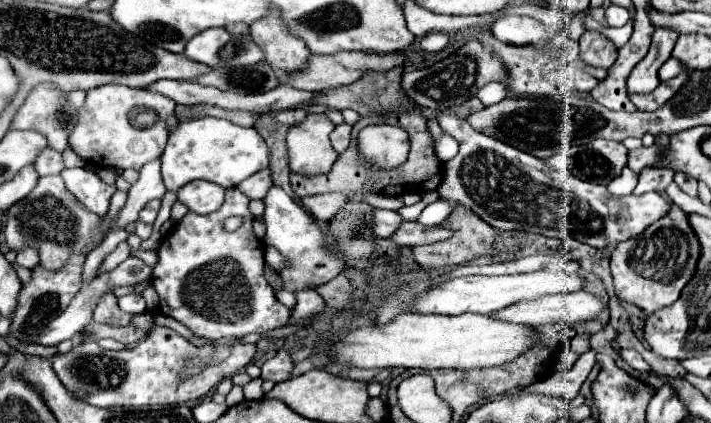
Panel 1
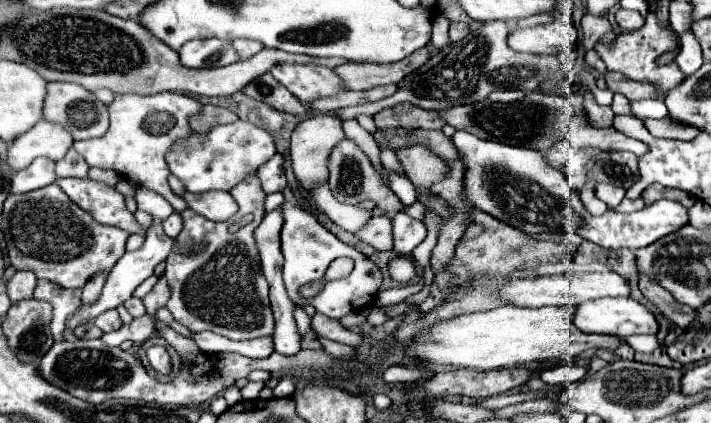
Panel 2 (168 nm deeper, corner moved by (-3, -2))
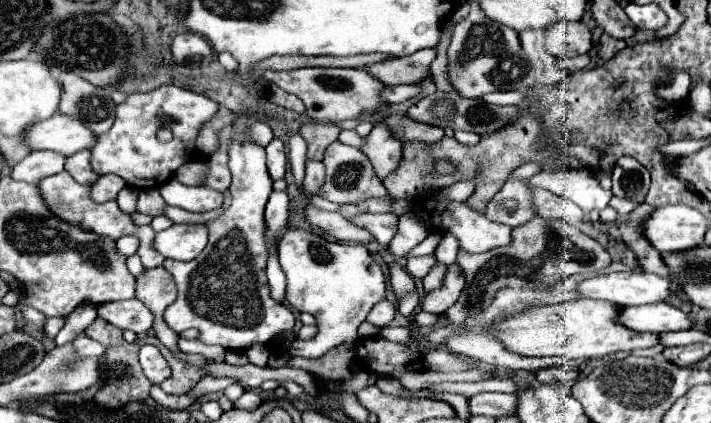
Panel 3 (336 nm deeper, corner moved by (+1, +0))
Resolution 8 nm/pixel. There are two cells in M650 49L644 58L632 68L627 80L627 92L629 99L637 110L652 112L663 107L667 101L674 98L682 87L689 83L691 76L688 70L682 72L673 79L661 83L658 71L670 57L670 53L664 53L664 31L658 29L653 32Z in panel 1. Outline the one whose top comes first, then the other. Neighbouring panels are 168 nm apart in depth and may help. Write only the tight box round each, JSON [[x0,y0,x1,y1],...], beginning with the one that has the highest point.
[[627,29,670,95],[629,70,690,111]]

